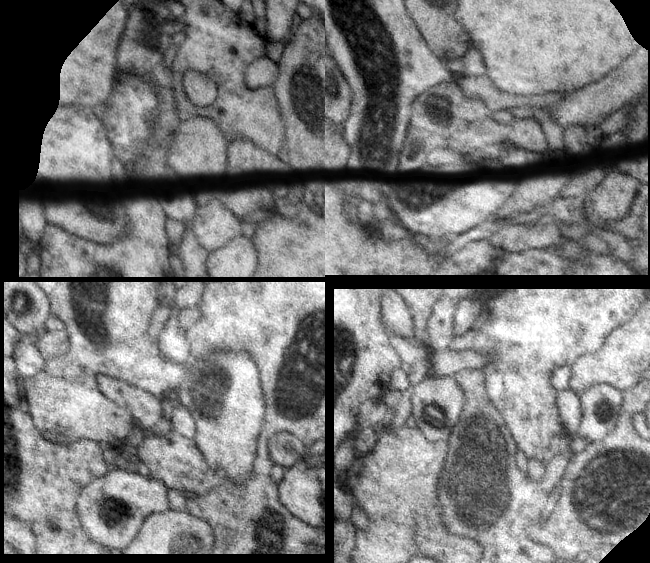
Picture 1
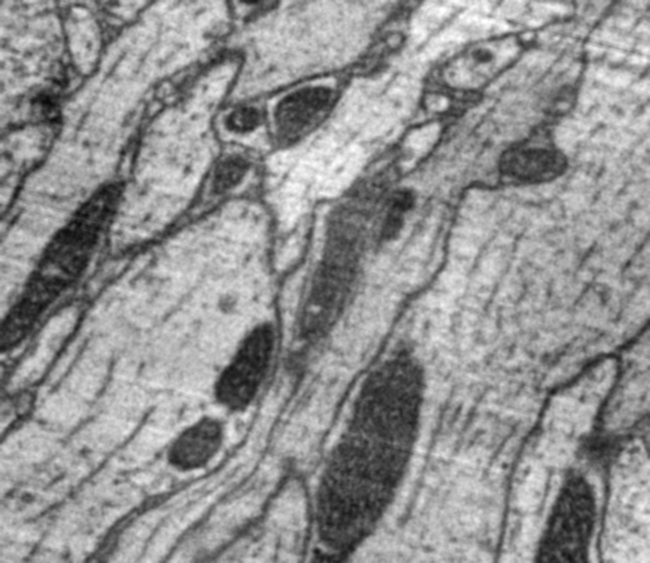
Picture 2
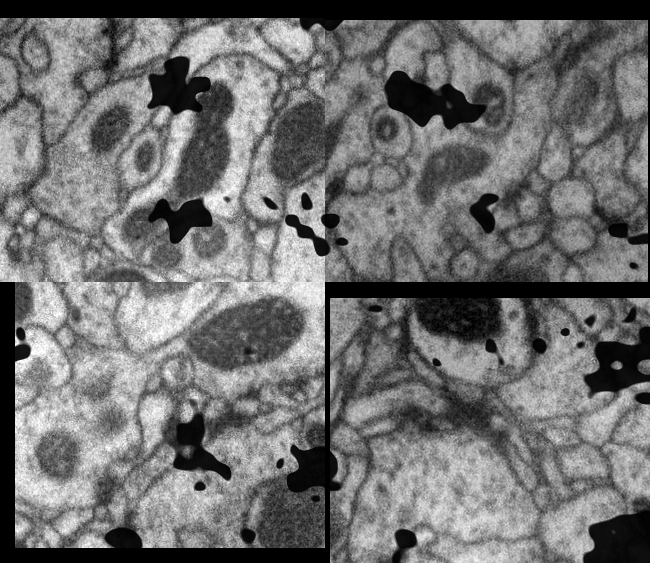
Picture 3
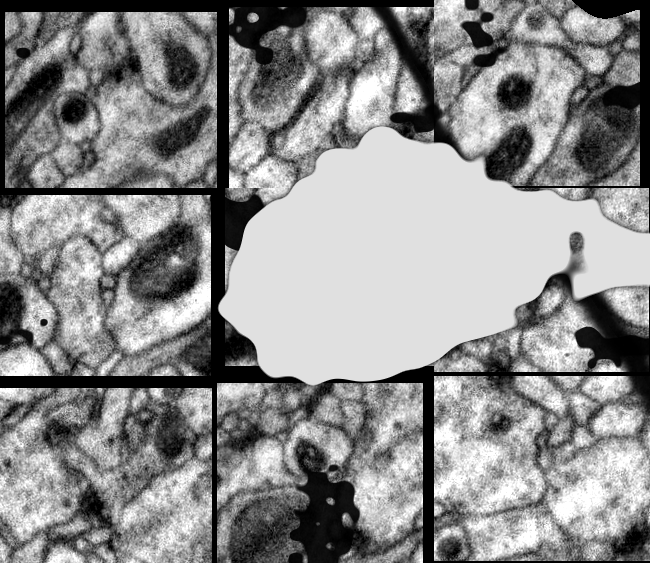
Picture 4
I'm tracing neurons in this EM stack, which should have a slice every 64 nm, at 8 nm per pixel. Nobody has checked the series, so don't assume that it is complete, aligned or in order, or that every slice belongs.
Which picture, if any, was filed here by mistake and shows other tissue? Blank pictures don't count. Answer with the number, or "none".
2

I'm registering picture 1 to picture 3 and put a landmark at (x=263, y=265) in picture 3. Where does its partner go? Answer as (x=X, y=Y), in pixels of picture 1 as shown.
(x=492, y=88)

